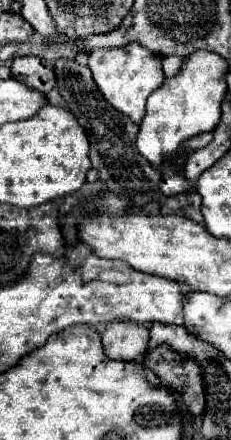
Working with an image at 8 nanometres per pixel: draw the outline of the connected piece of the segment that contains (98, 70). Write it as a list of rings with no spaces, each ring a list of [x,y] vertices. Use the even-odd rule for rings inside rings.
[[[138,42],[128,44],[126,48],[98,48],[88,54],[88,66],[92,70],[94,82],[102,90],[106,102],[110,102],[116,110],[130,116],[134,122],[140,122],[146,112],[146,98],[152,90],[156,90],[164,82],[160,56],[150,54],[148,48]]]

